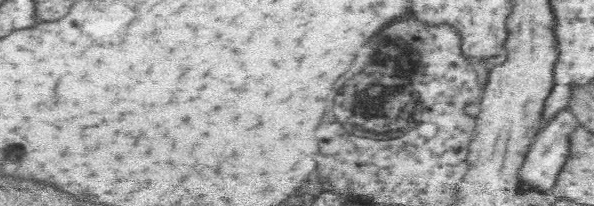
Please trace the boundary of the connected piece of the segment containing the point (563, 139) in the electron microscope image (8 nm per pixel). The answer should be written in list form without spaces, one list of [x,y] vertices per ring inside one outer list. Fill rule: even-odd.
[[[538,130],[520,168],[522,182],[540,190],[554,186],[560,168],[570,154],[570,134],[574,130]]]

